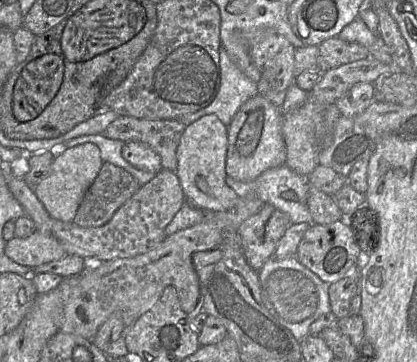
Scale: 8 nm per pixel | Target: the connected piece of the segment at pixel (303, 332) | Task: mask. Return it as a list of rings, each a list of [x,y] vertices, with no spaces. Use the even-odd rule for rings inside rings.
[[[270,257],[258,270],[261,298],[269,313],[300,342],[310,334],[310,325],[321,315],[331,311],[329,284],[306,268],[297,257]]]

